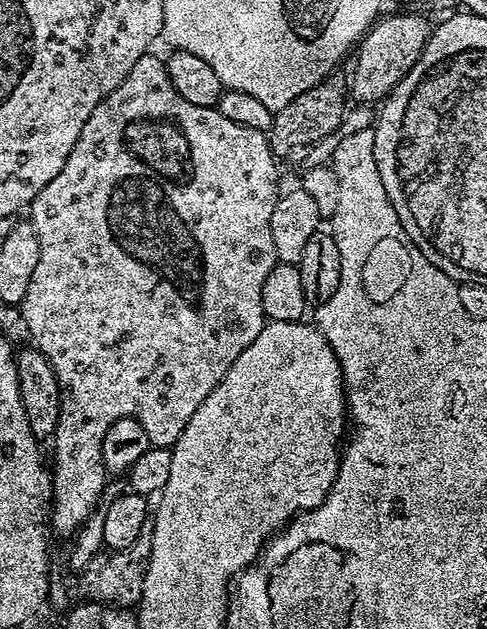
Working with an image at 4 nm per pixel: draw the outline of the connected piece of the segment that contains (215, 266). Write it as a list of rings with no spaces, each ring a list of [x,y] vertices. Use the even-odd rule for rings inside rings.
[[[150,52],[139,56],[139,60],[135,60],[135,68],[131,68],[131,72],[127,72],[127,76],[123,80],[123,84],[119,84],[119,88],[115,88],[115,92],[111,92],[106,98],[95,108],[95,112],[91,112],[91,116],[87,118],[87,124],[83,124],[83,132],[79,132],[79,140],[75,140],[75,148],[71,148],[71,156],[67,156],[67,164],[63,164],[63,168],[59,168],[59,176],[55,176],[55,180],[51,180],[51,184],[47,184],[47,188],[43,188],[43,192],[39,192],[39,196],[35,196],[35,200],[31,203],[27,210],[28,221],[34,226],[35,232],[38,234],[39,240],[39,264],[35,267],[35,272],[32,273],[31,282],[27,287],[26,295],[23,296],[19,309],[21,318],[27,320],[27,328],[32,345],[39,352],[43,352],[43,356],[47,356],[47,360],[51,364],[51,368],[55,372],[55,378],[58,380],[58,386],[61,389],[61,415],[58,418],[57,430],[54,432],[51,445],[53,445],[53,466],[51,462],[51,530],[58,534],[59,537],[65,540],[72,539],[77,530],[91,516],[91,512],[98,509],[99,503],[102,501],[105,487],[107,485],[107,471],[101,462],[101,445],[103,444],[103,435],[107,433],[107,428],[111,428],[111,424],[115,424],[115,420],[123,420],[124,418],[134,418],[139,420],[139,424],[143,424],[143,432],[147,432],[150,446],[168,446],[172,448],[179,440],[179,436],[183,436],[183,428],[187,428],[187,424],[191,420],[191,416],[195,416],[195,412],[199,408],[199,404],[203,404],[203,400],[207,400],[207,396],[211,396],[214,388],[221,383],[223,376],[227,376],[227,372],[231,368],[231,364],[235,364],[235,360],[239,360],[239,352],[243,352],[243,348],[247,348],[247,344],[251,344],[251,340],[255,340],[255,336],[259,336],[259,332],[263,332],[266,324],[266,316],[263,312],[263,280],[267,280],[267,272],[271,272],[271,268],[276,266],[278,261],[275,256],[275,244],[271,240],[271,212],[275,212],[275,204],[279,194],[271,194],[271,184],[261,184],[261,196],[259,200],[255,200],[255,206],[243,206],[243,210],[237,214],[237,218],[229,218],[229,210],[227,216],[219,222],[191,222],[191,214],[183,214],[183,208],[191,210],[191,206],[179,206],[177,196],[173,198],[173,190],[169,190],[169,184],[165,180],[165,170],[155,170],[155,168],[163,168],[163,158],[161,156],[161,144],[157,148],[157,130],[153,126],[161,124],[161,122],[169,122],[169,110],[177,110],[181,108],[183,96],[179,96],[179,92],[175,92],[175,84],[171,84],[171,76],[167,72],[165,62],[162,59],[157,59],[156,53]]]

